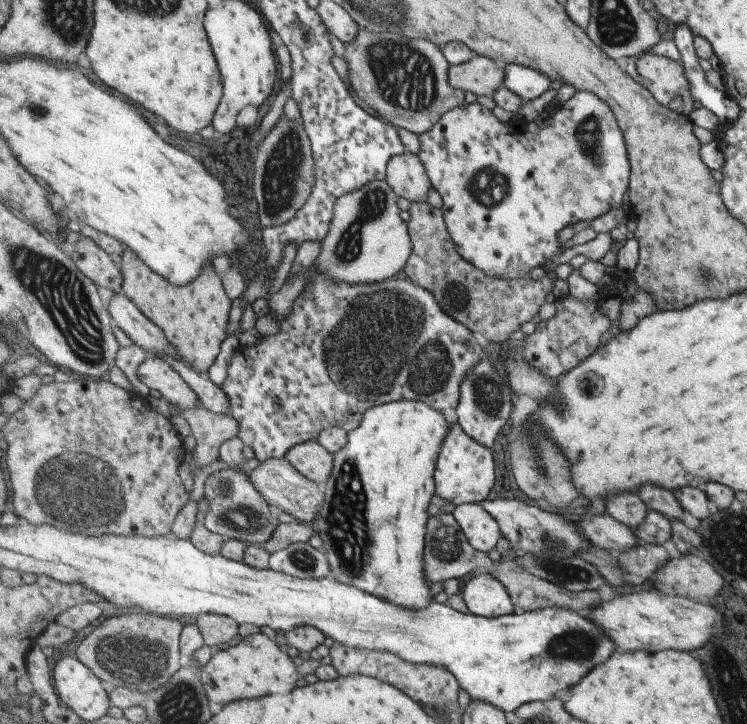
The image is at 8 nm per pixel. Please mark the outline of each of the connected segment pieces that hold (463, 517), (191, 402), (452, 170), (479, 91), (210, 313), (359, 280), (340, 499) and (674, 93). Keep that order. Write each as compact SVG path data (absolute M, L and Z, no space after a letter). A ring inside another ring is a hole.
M482 504L457 505L454 516L475 550L489 552L502 537L498 520Z
M149 356L141 364L139 378L149 388L158 390L167 403L179 407L182 411L197 408L196 404L200 399L195 390L192 390L183 376L162 358Z
M579 92L533 122L505 124L481 104L463 104L450 110L429 132L420 136L419 156L429 178L443 196L447 228L467 262L505 280L525 278L537 266L549 264L561 253L559 232L578 222L590 223L613 208L622 208L629 188L631 163L626 137L610 104L597 94Z
M475 56L466 63L450 66L450 83L453 88L472 92L476 96L493 97L505 84L506 69L485 56Z
M127 247L123 252L120 270L125 278L123 294L167 334L169 342L175 346L183 360L189 362L198 373L207 375L221 354L223 342L227 340L233 301L225 292L223 282L213 266L209 264L203 268L203 276L199 276L199 280L185 286L175 286L169 284L167 278L155 274L155 270L151 270L151 266L147 266L135 250Z
M386 180L367 183L357 192L341 196L331 230L321 244L321 256L316 260L319 273L353 285L383 282L404 270L413 254L414 241L408 224L399 216L397 198L398 193Z
M402 400L399 402L390 402L382 404L375 408L371 408L361 426L349 434L349 444L345 450L339 450L334 454L334 471L331 478L325 483L324 491L326 500L322 512L318 515L320 530L320 540L322 541L321 548L326 552L327 558L330 560L332 575L335 580L339 580L343 584L349 584L355 588L363 588L367 592L375 592L375 596L387 596L387 600L397 600L393 604L403 606L403 608L427 608L429 604L435 602L434 596L429 592L431 582L425 576L425 551L427 538L427 522L431 520L429 516L429 508L431 508L431 500L436 495L437 486L435 484L435 473L437 470L438 458L443 446L443 440L447 438L447 434L451 432L451 422L435 410L432 406L425 404L425 401L408 401Z
M650 53L638 57L637 62L635 62L635 68L640 81L645 88L648 88L653 93L659 104L663 104L663 106L670 108L672 111L688 117L695 110L695 106L693 106L695 99L691 92L690 80L687 78L684 66L679 64L679 60L671 60L667 56Z

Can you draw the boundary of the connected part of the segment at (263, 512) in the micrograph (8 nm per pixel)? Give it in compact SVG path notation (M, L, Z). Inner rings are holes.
M221 469L209 475L204 484L204 497L209 500L211 508L203 516L206 527L226 539L239 539L262 546L275 534L281 523L278 512L255 488L249 476L234 469Z

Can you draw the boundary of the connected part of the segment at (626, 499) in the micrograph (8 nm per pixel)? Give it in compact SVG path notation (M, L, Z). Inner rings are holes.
M628 492L610 497L607 503L607 513L625 526L636 529L645 522L649 508L638 493Z

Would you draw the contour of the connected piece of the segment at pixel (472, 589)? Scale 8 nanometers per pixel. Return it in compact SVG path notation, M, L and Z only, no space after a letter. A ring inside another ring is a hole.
M490 572L473 574L462 590L469 610L474 615L497 617L513 614L510 592Z

